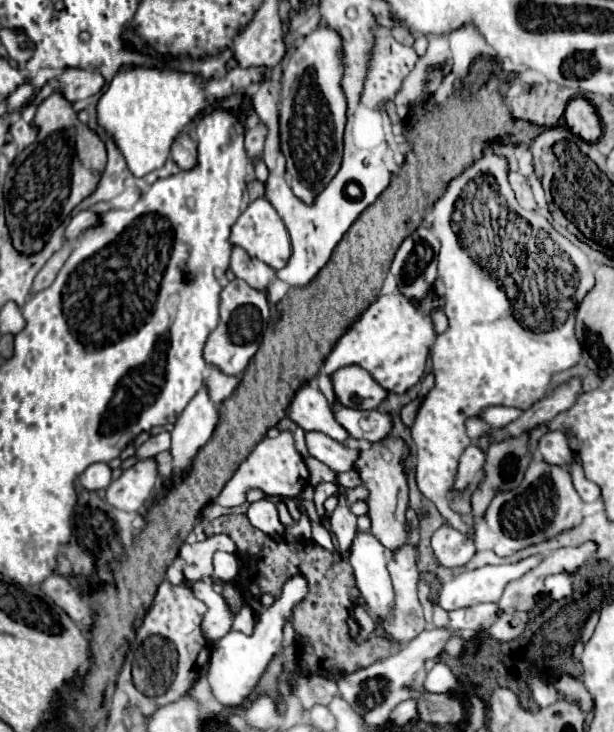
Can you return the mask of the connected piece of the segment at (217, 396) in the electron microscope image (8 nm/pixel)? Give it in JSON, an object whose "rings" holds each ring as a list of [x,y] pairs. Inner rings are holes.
{"rings":[[[210,369],[206,375],[206,385],[210,389],[210,399],[214,403],[222,403],[224,399],[228,399],[234,393],[234,389],[238,387],[238,383],[240,383],[240,377],[226,375],[218,369]]]}

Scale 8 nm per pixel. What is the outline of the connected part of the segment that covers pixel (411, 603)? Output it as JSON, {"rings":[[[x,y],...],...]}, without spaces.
{"rings":[[[406,543],[402,549],[398,549],[398,553],[388,553],[388,571],[390,571],[394,593],[396,593],[396,603],[394,603],[394,621],[390,625],[386,625],[384,631],[386,631],[386,637],[390,637],[392,641],[406,645],[426,629],[422,605],[418,601],[418,589],[416,589],[420,571],[416,567],[416,551],[412,549],[410,543]]]}

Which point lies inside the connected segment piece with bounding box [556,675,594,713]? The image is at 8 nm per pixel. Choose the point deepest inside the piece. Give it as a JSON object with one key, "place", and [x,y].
{"place":[570,687]}

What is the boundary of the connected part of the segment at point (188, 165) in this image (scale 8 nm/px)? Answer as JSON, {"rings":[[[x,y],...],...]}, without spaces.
{"rings":[[[182,133],[174,145],[172,145],[172,153],[170,157],[174,159],[174,163],[182,169],[182,171],[188,171],[188,169],[194,169],[196,167],[196,161],[198,161],[198,147],[196,147],[196,141]]]}

